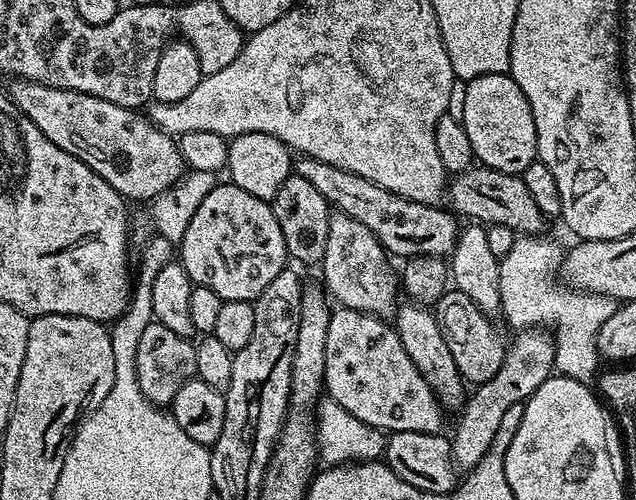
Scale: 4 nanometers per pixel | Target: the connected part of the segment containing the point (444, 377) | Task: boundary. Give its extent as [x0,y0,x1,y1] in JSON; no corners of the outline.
[394,301,466,409]

